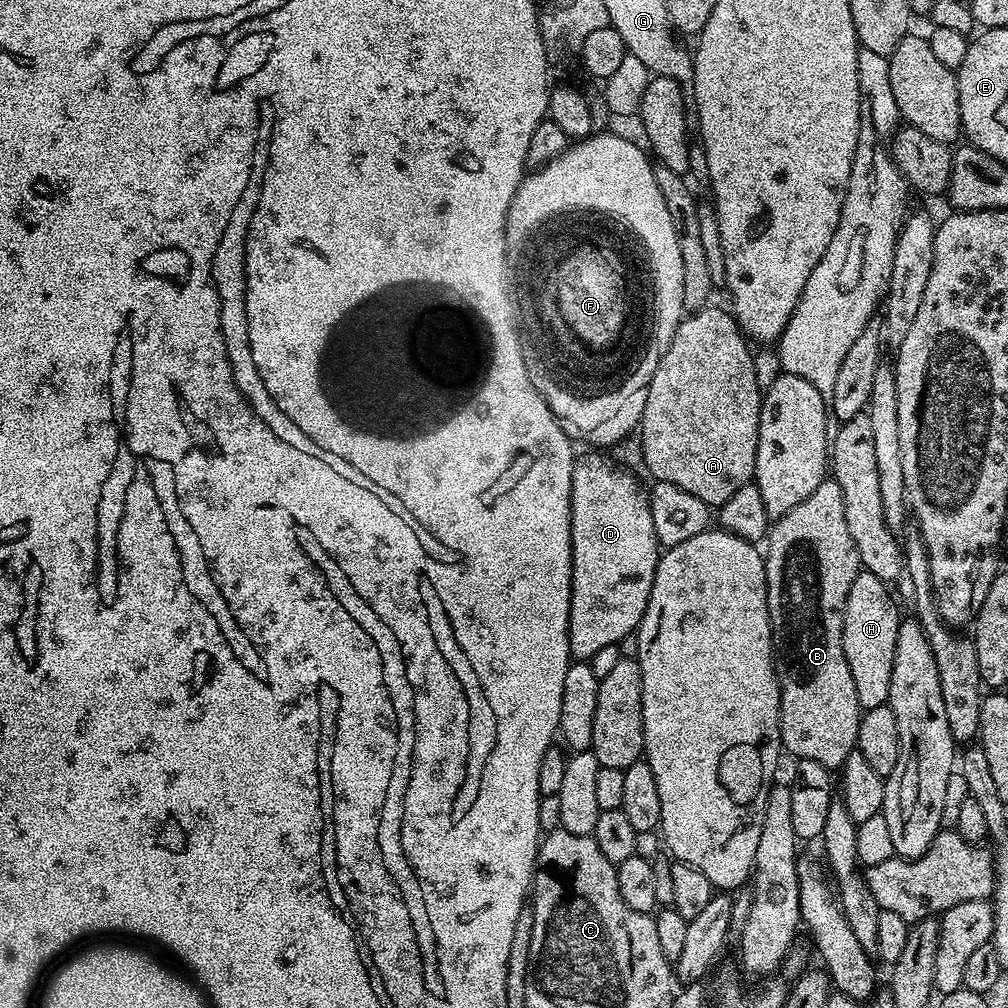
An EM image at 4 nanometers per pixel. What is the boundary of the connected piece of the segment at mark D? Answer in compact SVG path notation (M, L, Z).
M584 456L572 466L572 597L570 598L570 622L568 637L570 638L571 659L576 662L588 662L598 650L605 646L623 645L624 639L631 637L639 628L646 614L646 606L650 602L650 590L654 586L654 574L660 561L662 549L654 534L654 518L650 518L650 502L645 485L640 485L624 468L619 468L612 460L604 456Z

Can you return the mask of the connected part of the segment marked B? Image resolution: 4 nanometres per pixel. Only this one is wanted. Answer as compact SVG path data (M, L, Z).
M824 479L810 498L798 502L798 506L779 517L768 529L767 544L768 552L766 548L763 553L764 573L772 623L772 662L780 684L780 743L783 751L797 760L818 762L818 766L840 770L848 755L857 751L856 739L862 715L858 690L854 690L854 678L850 678L850 666L842 646L846 598L862 565L854 538L850 538L846 526L846 506L838 482Z

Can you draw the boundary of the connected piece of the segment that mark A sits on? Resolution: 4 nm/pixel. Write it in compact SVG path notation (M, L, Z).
M709 306L681 320L666 354L658 362L654 378L650 378L640 408L640 456L653 481L682 486L682 490L702 498L709 506L724 504L741 486L753 483L762 390L752 361L754 352L748 347L749 341L731 311Z

